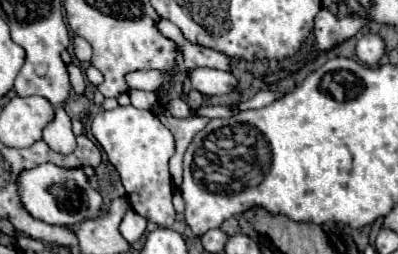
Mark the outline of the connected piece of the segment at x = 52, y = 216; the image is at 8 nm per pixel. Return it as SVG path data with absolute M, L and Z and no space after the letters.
M44 163L38 165L36 169L22 171L18 183L20 183L18 193L30 215L52 225L72 227L74 223L100 217L106 211L100 193L90 187L82 169L62 169L52 163Z

